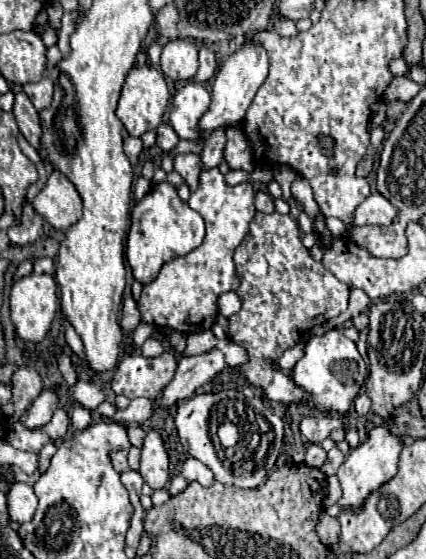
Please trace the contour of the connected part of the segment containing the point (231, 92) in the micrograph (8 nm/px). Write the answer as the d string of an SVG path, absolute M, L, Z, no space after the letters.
M246 41L240 49L236 49L228 59L226 63L220 67L216 79L214 79L214 85L212 85L212 105L208 109L208 113L200 119L200 131L202 131L202 137L208 137L216 127L222 127L222 125L234 125L238 123L244 113L248 111L258 87L264 83L268 75L268 55L264 53L264 47L260 45L254 45L252 41Z

